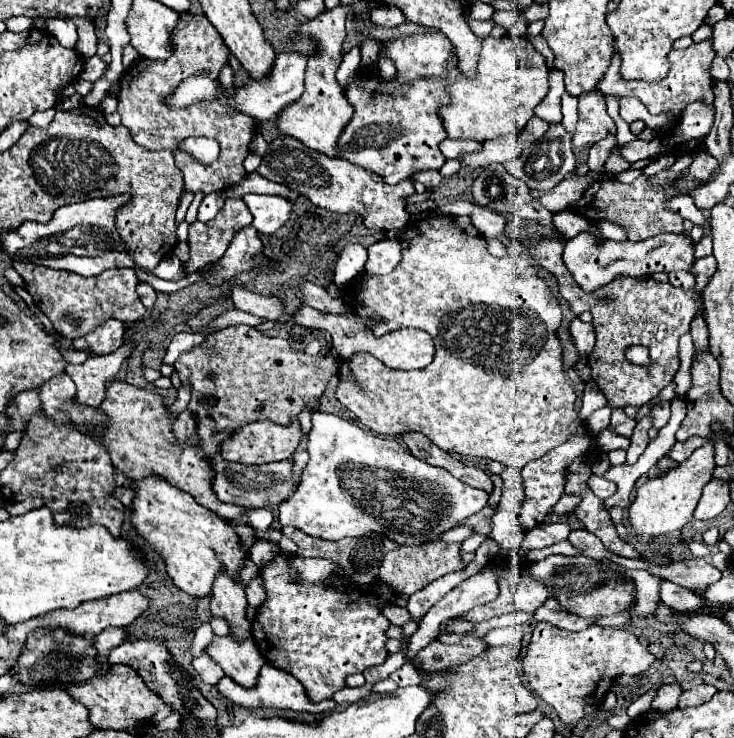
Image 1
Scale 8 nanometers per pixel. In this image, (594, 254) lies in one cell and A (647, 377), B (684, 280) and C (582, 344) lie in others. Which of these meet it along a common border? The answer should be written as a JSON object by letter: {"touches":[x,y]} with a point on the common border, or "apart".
{"A":{"touches":[598,287]},"B":{"touches":[678,270]},"C":"apart"}

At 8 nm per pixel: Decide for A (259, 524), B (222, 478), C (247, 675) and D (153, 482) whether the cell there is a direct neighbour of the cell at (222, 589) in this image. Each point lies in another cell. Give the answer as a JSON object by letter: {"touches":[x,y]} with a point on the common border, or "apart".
{"A":"apart","B":"apart","C":{"touches":[239,638]},"D":{"touches":[216,575]}}

